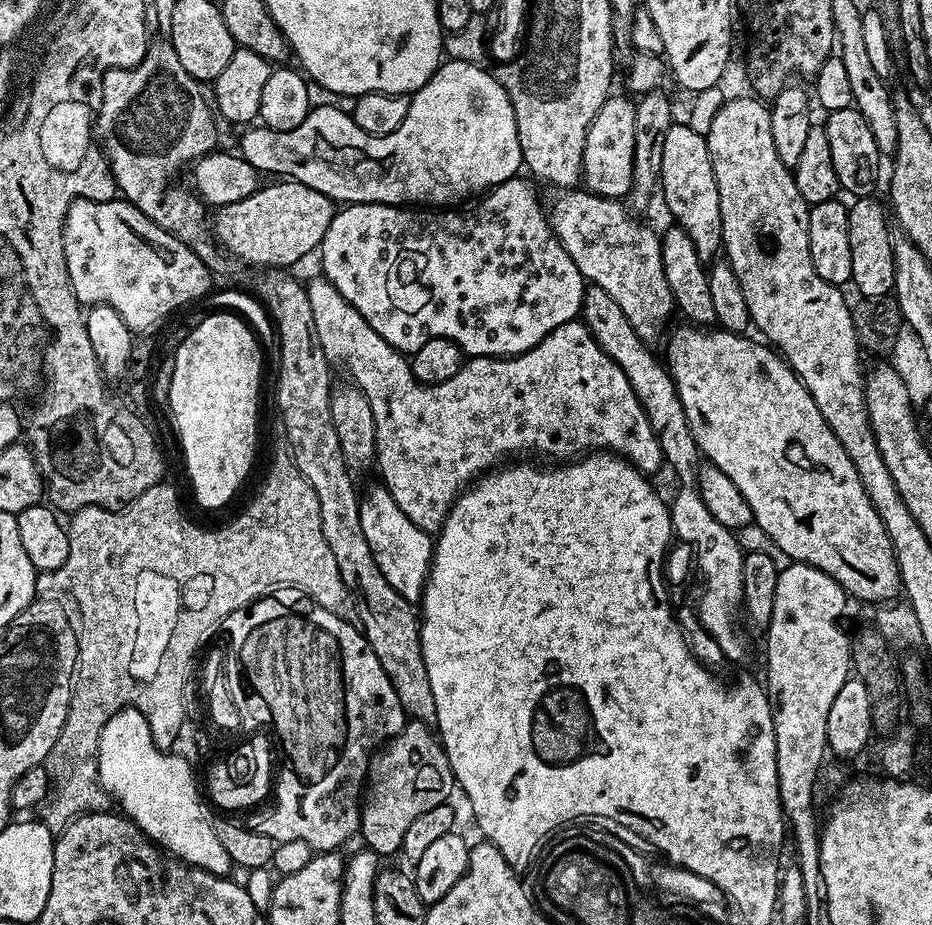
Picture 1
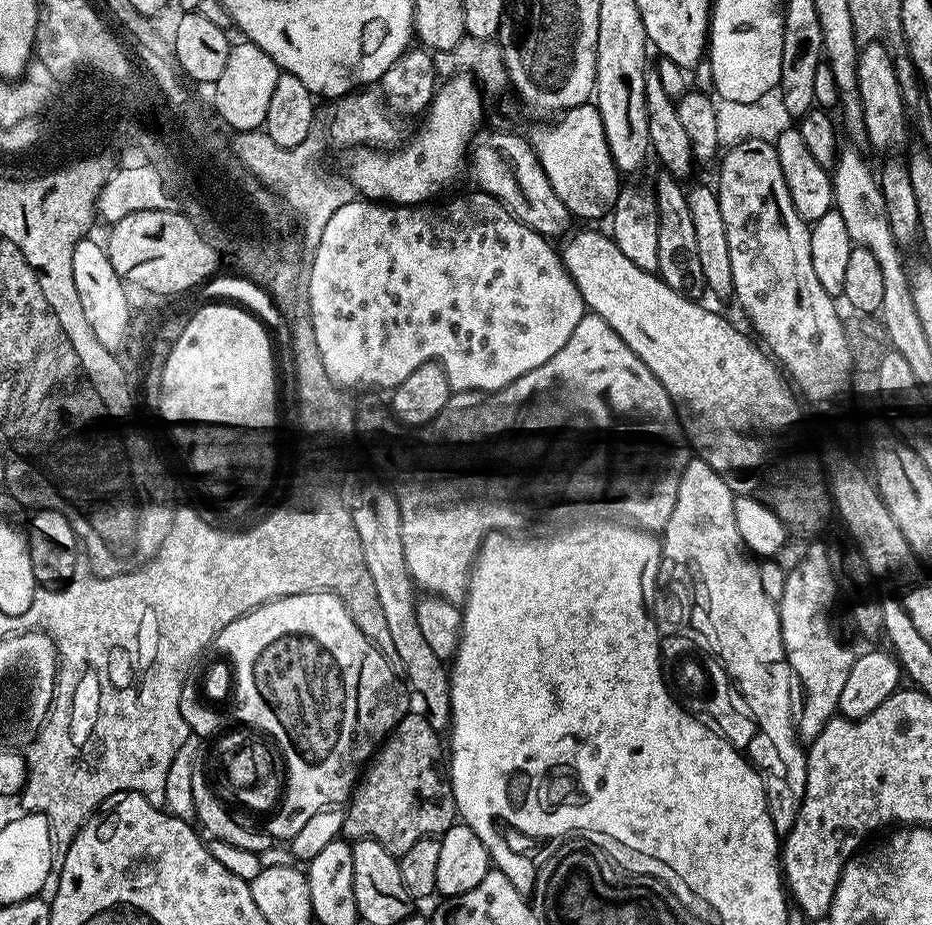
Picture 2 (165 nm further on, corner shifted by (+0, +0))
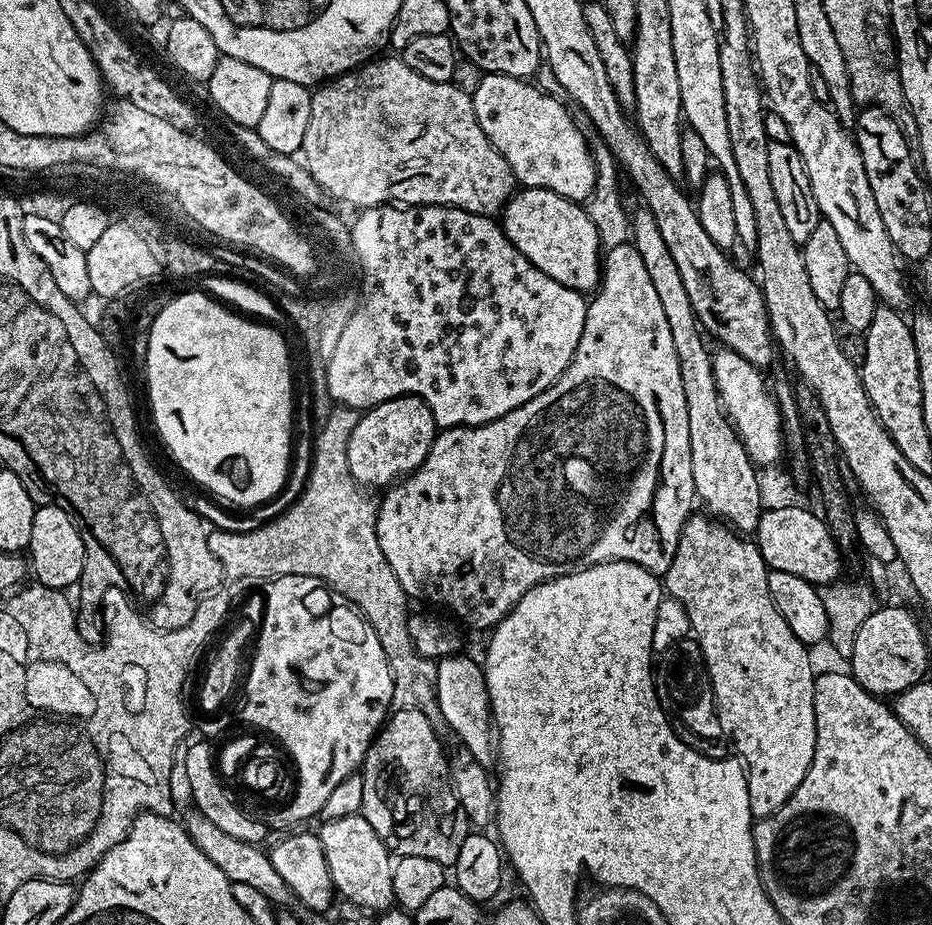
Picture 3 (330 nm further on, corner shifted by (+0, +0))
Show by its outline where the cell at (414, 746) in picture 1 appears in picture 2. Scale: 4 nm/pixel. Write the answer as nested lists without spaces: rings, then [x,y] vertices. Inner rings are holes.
[[[409,711],[388,733],[387,740],[380,745],[366,771],[359,777],[344,812],[343,839],[349,842],[377,840],[391,856],[397,858],[406,854],[406,850],[410,850],[410,846],[414,846],[414,842],[422,838],[443,836],[445,830],[458,820],[451,783],[446,779],[445,773],[443,776],[436,769],[440,764],[441,733],[436,732],[434,726],[430,726],[427,715],[417,712]]]

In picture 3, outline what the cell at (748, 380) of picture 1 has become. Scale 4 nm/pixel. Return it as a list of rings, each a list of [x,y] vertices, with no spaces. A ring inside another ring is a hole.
[[[521,187],[504,205],[503,216],[502,227],[510,242],[529,262],[538,266],[542,274],[550,274],[554,282],[562,282],[562,286],[581,294],[591,293],[599,285],[602,279],[602,245],[594,222],[577,201],[562,198],[562,194],[554,194],[554,190]]]

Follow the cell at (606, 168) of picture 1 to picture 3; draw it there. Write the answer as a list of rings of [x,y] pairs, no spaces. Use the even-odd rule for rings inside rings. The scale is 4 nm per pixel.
[[[497,72],[481,75],[470,95],[478,126],[482,126],[496,153],[510,166],[517,185],[554,190],[554,194],[577,202],[589,199],[595,190],[596,164],[565,101],[548,96],[527,79]]]

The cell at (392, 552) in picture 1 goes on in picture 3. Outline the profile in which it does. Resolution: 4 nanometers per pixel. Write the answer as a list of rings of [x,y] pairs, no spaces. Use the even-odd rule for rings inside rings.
[[[463,654],[444,656],[436,660],[436,706],[439,719],[448,723],[448,728],[464,743],[463,751],[473,756],[479,764],[491,765],[494,760],[494,725],[492,722],[492,707],[488,701],[486,678],[479,659],[471,660]]]

